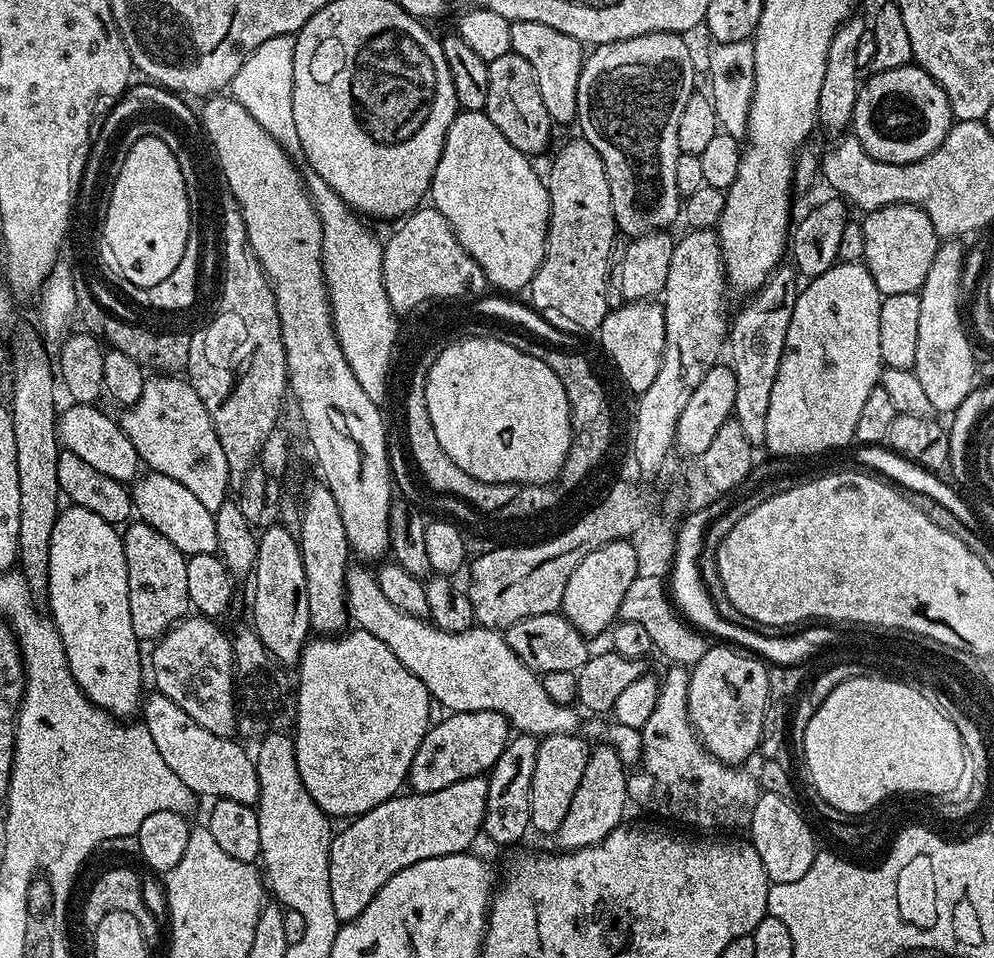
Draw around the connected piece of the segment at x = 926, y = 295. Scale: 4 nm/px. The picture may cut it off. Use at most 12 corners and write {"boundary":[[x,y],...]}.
{"boundary":[[948,238],[918,293],[915,373],[937,413],[978,380],[960,317],[963,243]]}

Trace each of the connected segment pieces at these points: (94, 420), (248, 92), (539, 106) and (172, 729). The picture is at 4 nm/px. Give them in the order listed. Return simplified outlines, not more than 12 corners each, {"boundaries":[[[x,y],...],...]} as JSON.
{"boundaries":[[[96,404],[58,416],[67,451],[121,482],[141,467],[134,442]],[[295,35],[242,62],[230,95],[289,156]],[[517,52],[488,61],[484,111],[536,158],[554,122],[534,66]],[[149,693],[142,723],[193,795],[254,806],[255,759]]]}

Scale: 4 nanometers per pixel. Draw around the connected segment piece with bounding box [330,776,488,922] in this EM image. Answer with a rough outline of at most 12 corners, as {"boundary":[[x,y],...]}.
{"boundary":[[488,780],[397,794],[345,823],[330,902],[357,920],[406,866],[468,852]]}

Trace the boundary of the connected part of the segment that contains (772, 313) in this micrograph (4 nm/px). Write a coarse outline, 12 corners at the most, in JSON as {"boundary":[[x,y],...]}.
{"boundary":[[777,267],[730,320],[734,419],[763,445],[798,291]]}

